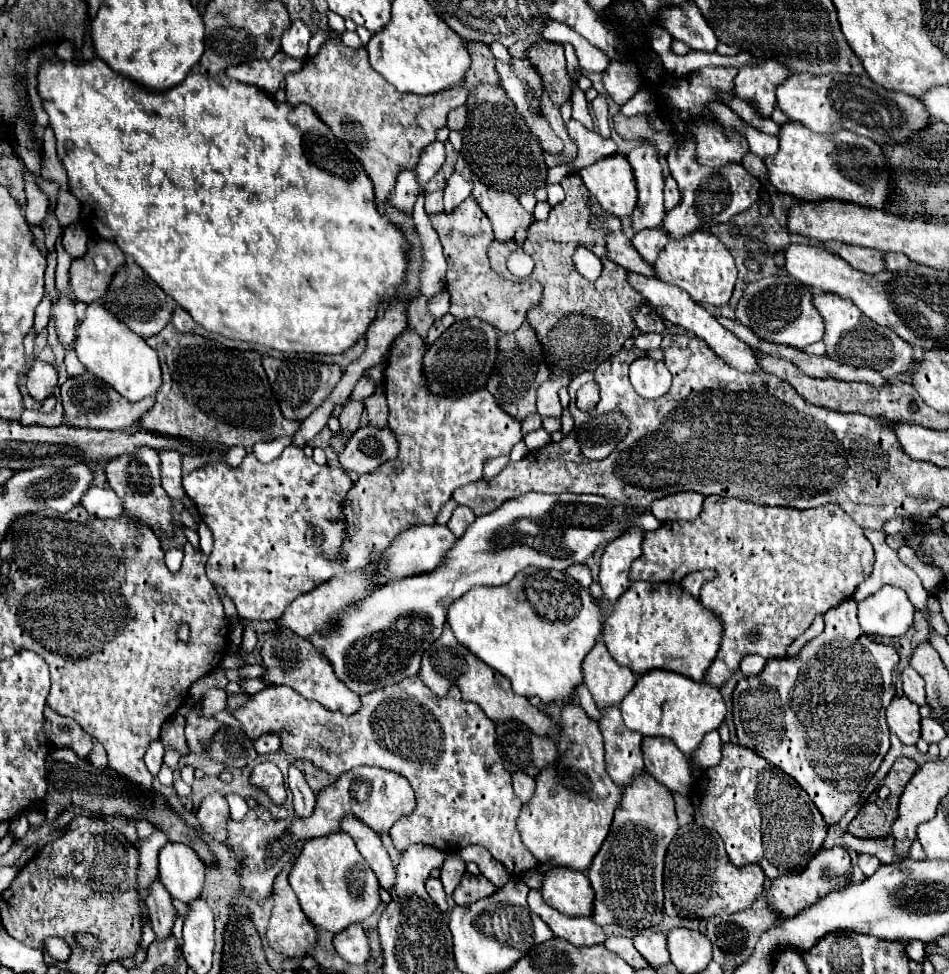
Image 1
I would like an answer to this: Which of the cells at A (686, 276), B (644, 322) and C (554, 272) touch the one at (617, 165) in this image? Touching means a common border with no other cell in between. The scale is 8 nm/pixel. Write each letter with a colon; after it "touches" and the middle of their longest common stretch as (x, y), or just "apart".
A: apart
B: apart
C: touches (583, 184)

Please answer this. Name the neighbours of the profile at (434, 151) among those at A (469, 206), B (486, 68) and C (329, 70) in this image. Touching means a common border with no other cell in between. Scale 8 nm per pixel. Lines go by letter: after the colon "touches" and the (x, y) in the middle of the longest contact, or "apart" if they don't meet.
A: apart
B: apart
C: touches (422, 151)

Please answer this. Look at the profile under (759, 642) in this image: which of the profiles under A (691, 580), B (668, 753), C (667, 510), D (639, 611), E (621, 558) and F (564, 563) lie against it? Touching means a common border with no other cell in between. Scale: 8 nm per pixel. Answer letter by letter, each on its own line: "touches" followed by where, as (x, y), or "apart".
A: touches (705, 582)
B: apart
C: touches (687, 520)
D: touches (720, 635)
E: touches (635, 558)
F: touches (652, 530)

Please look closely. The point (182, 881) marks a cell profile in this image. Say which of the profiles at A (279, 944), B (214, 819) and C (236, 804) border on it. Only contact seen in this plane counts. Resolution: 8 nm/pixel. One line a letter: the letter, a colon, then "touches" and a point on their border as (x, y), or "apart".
A: apart
B: apart
C: apart

